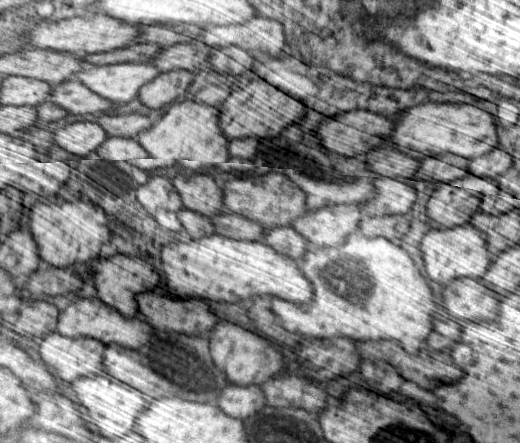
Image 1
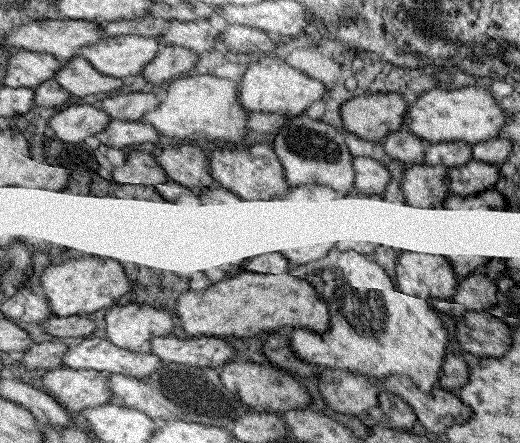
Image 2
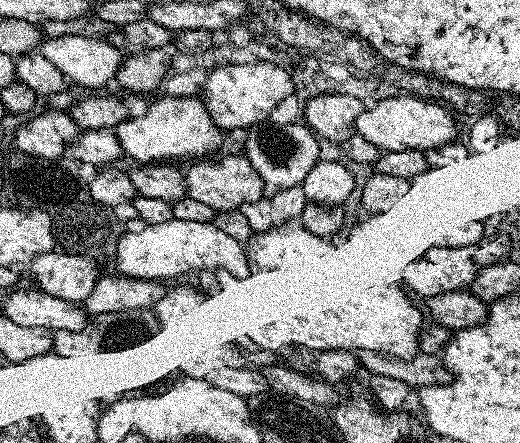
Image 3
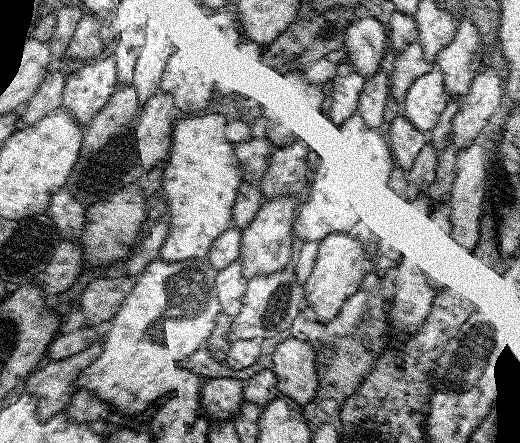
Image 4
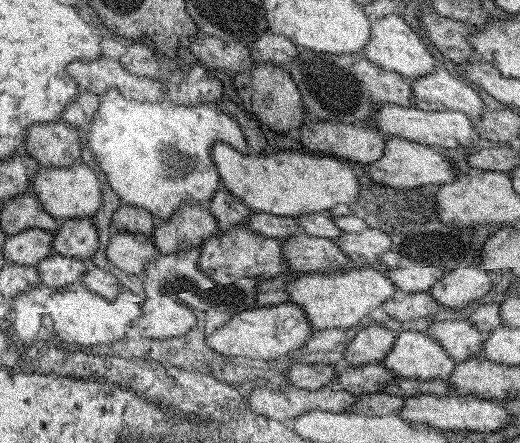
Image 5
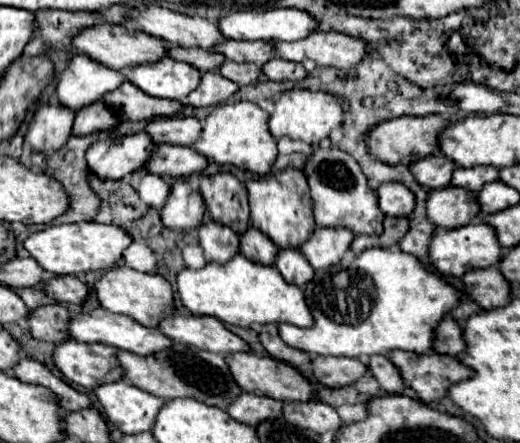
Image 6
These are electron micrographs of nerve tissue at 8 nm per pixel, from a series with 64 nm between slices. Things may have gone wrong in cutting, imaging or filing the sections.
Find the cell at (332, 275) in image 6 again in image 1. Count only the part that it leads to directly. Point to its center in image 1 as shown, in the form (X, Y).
(373, 289)

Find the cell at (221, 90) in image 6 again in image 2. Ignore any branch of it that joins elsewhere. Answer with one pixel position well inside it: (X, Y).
(172, 62)

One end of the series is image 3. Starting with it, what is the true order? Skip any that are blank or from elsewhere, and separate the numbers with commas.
3, 5, 1, 2, 4, 6

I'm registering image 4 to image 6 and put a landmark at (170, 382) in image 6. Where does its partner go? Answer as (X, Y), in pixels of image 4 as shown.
(98, 142)

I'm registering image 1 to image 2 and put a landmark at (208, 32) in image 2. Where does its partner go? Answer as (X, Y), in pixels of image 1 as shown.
(211, 56)

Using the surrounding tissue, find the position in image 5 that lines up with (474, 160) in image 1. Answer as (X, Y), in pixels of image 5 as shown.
(27, 277)

